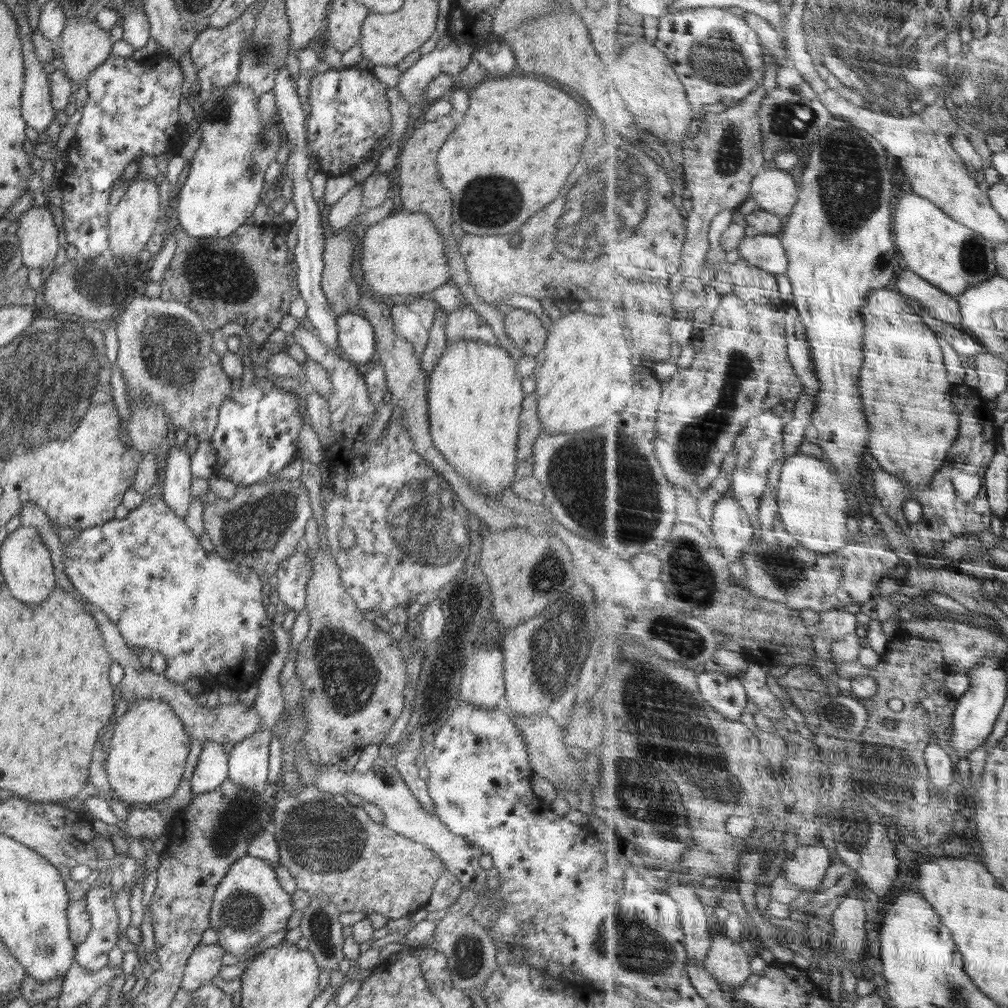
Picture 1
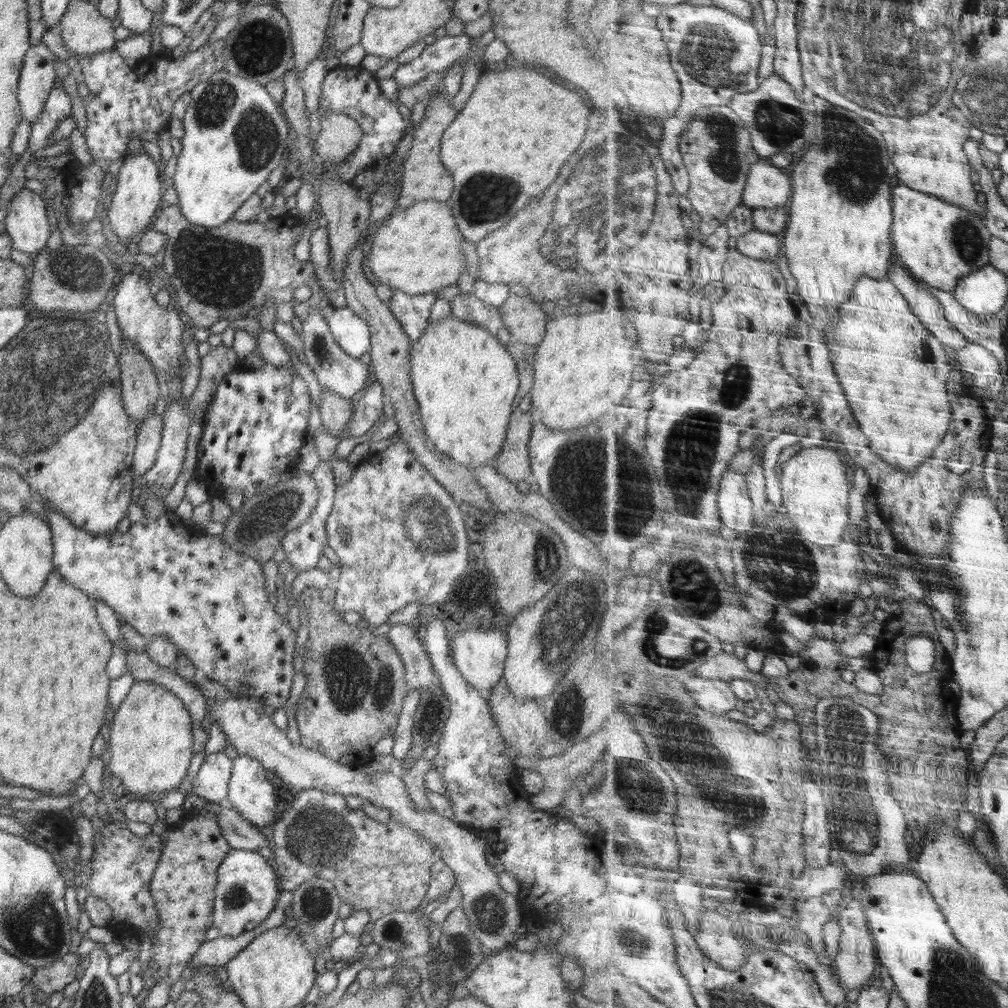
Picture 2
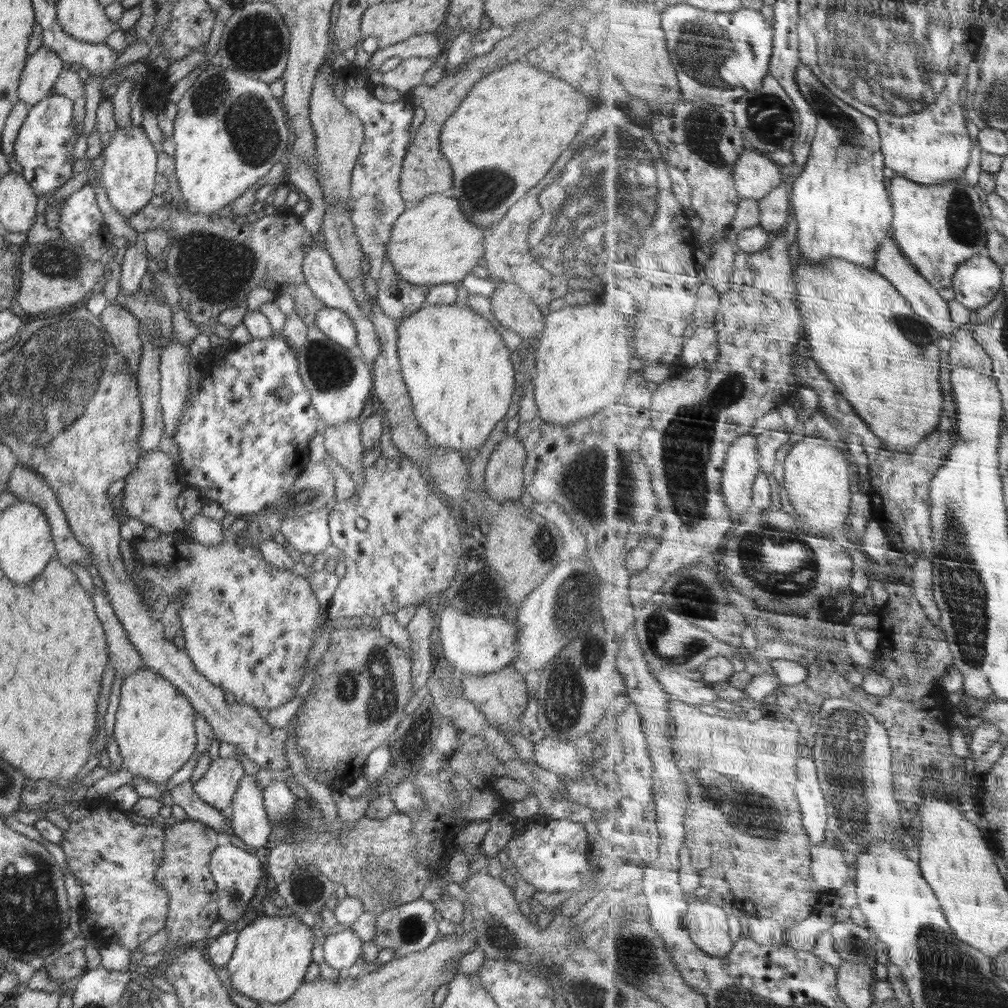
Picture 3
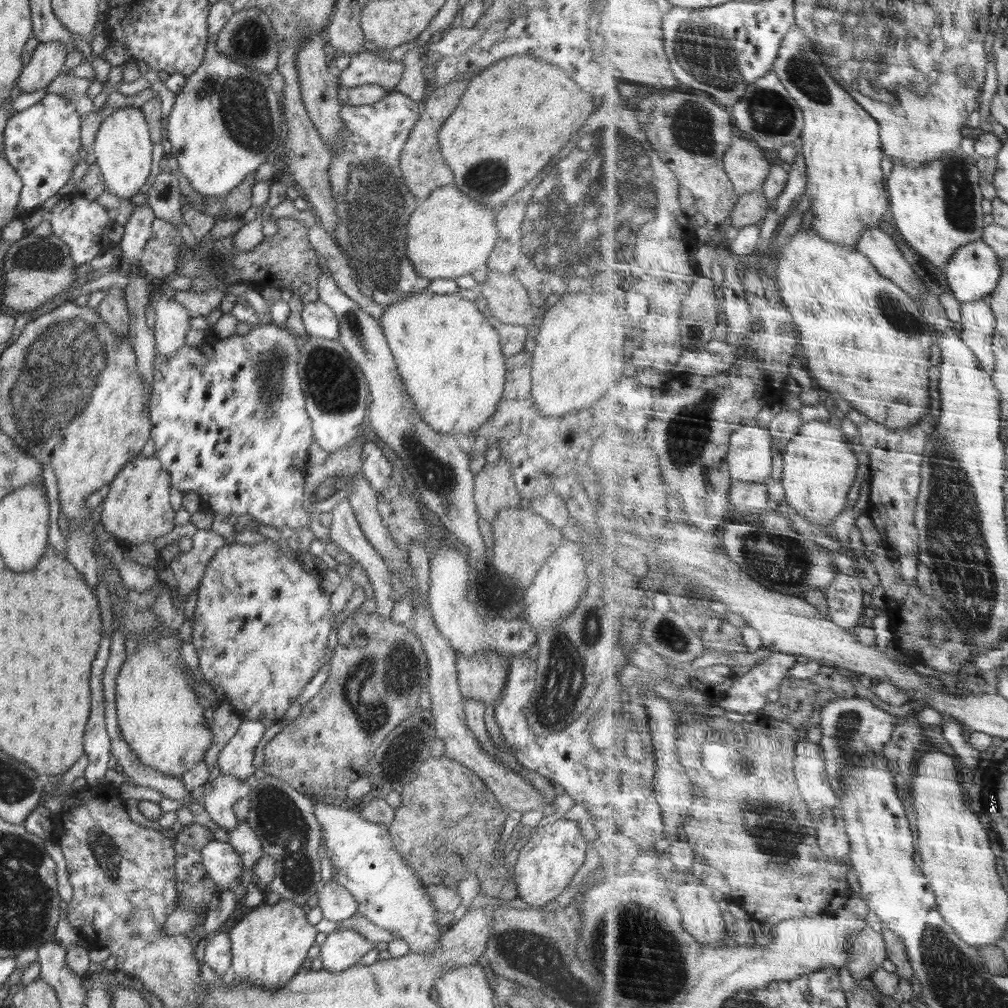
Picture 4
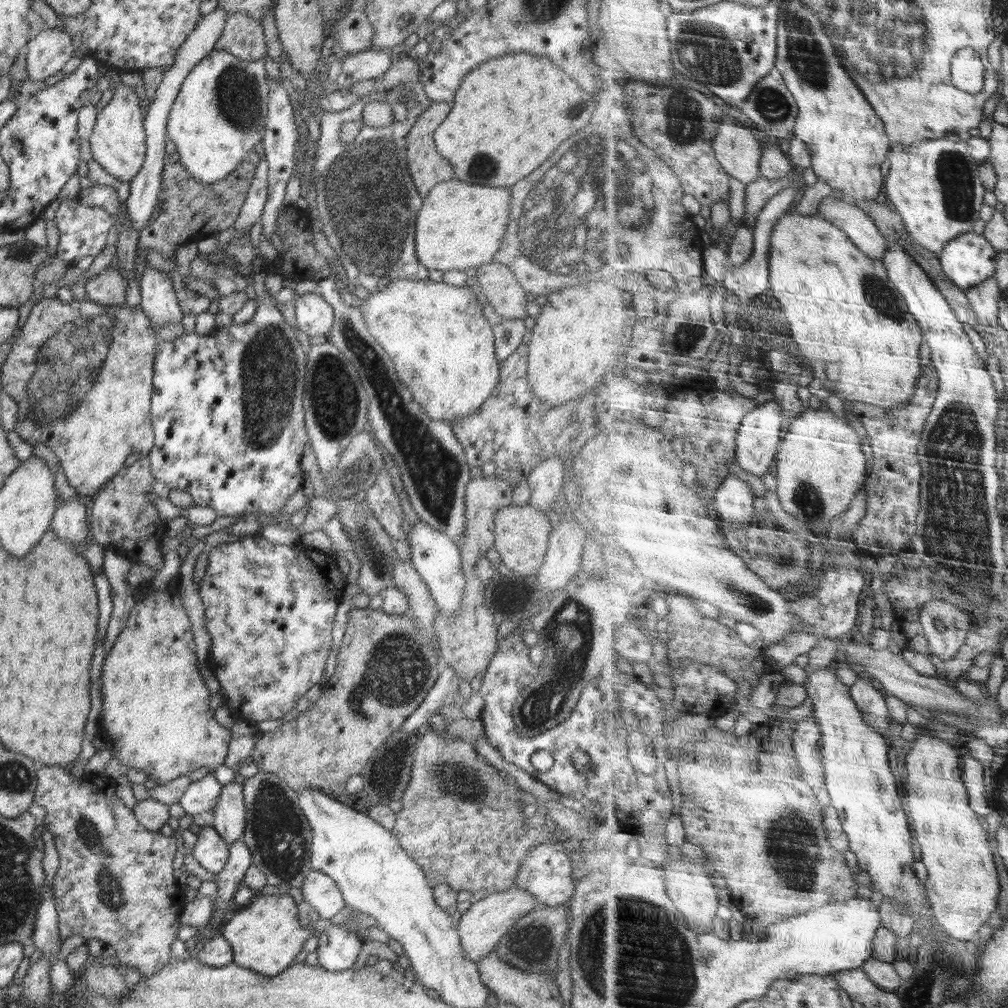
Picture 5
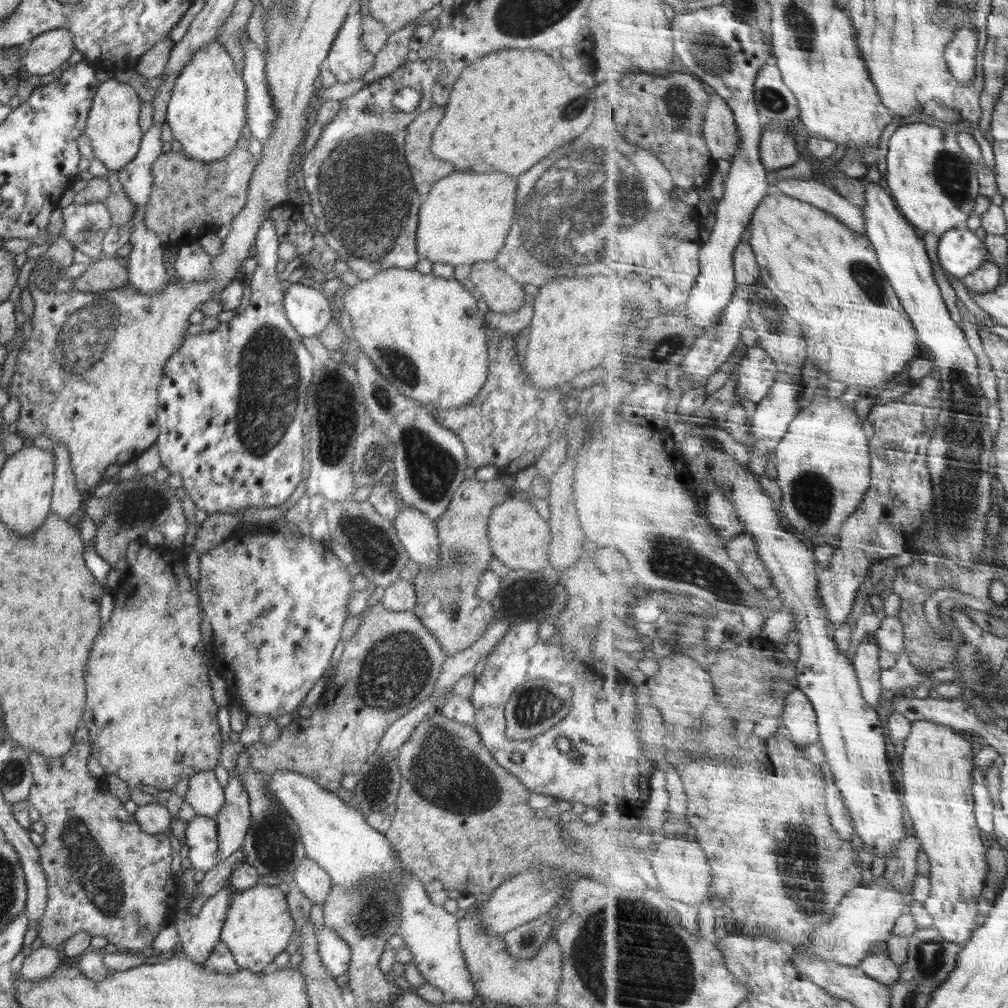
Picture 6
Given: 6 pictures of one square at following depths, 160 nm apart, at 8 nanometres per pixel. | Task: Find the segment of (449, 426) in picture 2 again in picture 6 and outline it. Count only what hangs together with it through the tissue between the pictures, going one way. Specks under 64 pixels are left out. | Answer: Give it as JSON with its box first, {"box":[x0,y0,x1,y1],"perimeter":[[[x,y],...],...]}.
{"box":[338,268,489,409],"perimeter":[[[387,268],[378,271],[368,280],[359,279],[352,287],[344,286],[342,293],[338,295],[339,310],[348,312],[352,325],[352,334],[354,334],[359,348],[371,360],[371,363],[377,368],[377,371],[390,383],[393,384],[400,394],[413,398],[422,405],[430,405],[439,409],[452,409],[464,406],[469,400],[472,400],[483,387],[488,376],[488,347],[487,331],[489,330],[486,322],[486,314],[478,309],[477,299],[468,291],[460,281],[454,279],[439,277],[433,273],[424,274],[416,269],[410,270],[405,268]]]}

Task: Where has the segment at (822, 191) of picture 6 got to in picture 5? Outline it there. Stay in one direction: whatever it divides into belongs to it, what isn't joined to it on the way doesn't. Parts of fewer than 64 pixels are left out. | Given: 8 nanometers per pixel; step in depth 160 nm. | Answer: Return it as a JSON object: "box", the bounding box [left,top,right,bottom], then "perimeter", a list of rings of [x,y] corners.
{"box":[819,198,889,262],"perimeter":[[[825,198],[819,211],[851,236],[868,256],[885,262],[889,241],[875,220],[860,206],[838,198]]]}

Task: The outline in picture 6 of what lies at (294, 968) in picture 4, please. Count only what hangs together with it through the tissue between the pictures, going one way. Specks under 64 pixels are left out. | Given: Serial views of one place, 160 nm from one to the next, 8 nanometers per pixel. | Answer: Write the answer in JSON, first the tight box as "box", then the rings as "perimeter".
{"box":[220,884,295,973],"perimeter":[[[256,884],[241,891],[234,890],[220,941],[228,947],[239,969],[261,973],[277,955],[285,952],[289,940],[294,937],[295,922],[287,898],[278,886]]]}

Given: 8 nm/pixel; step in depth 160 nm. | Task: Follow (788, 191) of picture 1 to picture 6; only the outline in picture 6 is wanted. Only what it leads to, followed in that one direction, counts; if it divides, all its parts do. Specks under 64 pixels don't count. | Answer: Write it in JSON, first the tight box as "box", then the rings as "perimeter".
{"box":[705,89,741,162],"perimeter":[[[711,89],[712,100],[707,108],[705,139],[717,159],[733,162],[741,145],[740,127],[736,113],[728,101]]]}

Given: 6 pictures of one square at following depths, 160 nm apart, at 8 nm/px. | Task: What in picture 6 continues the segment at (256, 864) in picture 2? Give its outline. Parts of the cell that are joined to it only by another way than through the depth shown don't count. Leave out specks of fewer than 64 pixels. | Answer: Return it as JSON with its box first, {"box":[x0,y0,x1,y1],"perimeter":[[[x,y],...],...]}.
{"box":[186,816,221,872],"perimeter":[[[194,816],[189,821],[186,822],[186,844],[188,848],[188,858],[191,862],[192,868],[197,870],[203,870],[206,872],[211,868],[214,868],[221,859],[218,858],[218,841],[217,841],[217,826],[214,819],[205,816]]]}

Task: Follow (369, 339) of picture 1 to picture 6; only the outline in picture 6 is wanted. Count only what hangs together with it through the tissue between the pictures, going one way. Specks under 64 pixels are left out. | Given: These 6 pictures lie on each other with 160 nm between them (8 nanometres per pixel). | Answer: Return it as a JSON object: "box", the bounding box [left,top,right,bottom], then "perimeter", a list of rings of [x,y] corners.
{"box":[283,281,333,337],"perimeter":[[[302,281],[292,283],[283,295],[287,319],[301,337],[320,334],[333,317],[328,297]]]}

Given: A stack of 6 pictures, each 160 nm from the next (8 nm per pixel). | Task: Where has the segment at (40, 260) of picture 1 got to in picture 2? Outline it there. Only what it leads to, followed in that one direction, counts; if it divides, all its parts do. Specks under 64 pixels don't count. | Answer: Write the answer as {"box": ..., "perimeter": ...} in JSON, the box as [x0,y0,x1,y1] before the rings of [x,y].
{"box":[3,188,50,257],"perimeter":[[[23,188],[11,198],[10,206],[3,222],[6,223],[5,233],[11,238],[14,249],[26,252],[31,257],[44,251],[50,238],[50,222],[43,198]]]}

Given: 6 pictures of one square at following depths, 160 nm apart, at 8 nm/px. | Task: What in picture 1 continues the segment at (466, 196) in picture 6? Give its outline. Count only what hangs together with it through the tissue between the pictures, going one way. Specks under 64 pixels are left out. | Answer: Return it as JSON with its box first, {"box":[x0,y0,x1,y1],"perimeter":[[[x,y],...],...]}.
{"box":[362,212,451,302],"perimeter":[[[401,212],[388,215],[369,226],[362,240],[364,289],[389,302],[394,294],[427,296],[435,288],[451,282],[445,245],[436,226],[423,212]]]}

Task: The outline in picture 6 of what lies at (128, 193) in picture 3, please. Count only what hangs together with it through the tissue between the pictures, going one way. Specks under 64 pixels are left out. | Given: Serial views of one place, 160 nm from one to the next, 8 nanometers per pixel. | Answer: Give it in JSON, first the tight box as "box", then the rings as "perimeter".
{"box":[86,79,143,171],"perimeter":[[[115,79],[100,84],[87,116],[86,130],[95,158],[103,162],[110,171],[125,167],[137,155],[143,137],[138,125],[142,100],[128,84]]]}

